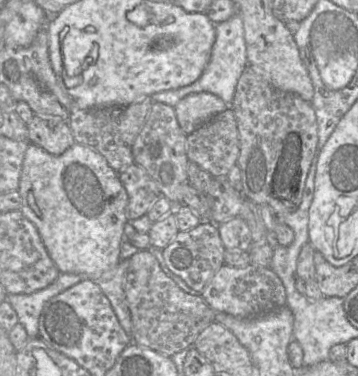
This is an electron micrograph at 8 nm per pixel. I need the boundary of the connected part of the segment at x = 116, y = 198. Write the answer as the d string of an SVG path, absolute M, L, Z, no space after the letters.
M29 142L24 155L19 186L21 211L38 230L42 242L61 273L72 273L98 281L121 261L120 246L124 240L128 195L119 174L105 157L88 146L74 143L61 155L52 155Z

